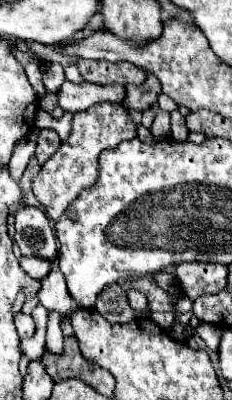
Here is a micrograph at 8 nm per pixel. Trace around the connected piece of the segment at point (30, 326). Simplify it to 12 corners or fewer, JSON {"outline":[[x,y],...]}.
{"outline":[[18,313],[16,329],[20,337],[36,331],[32,315]]}

